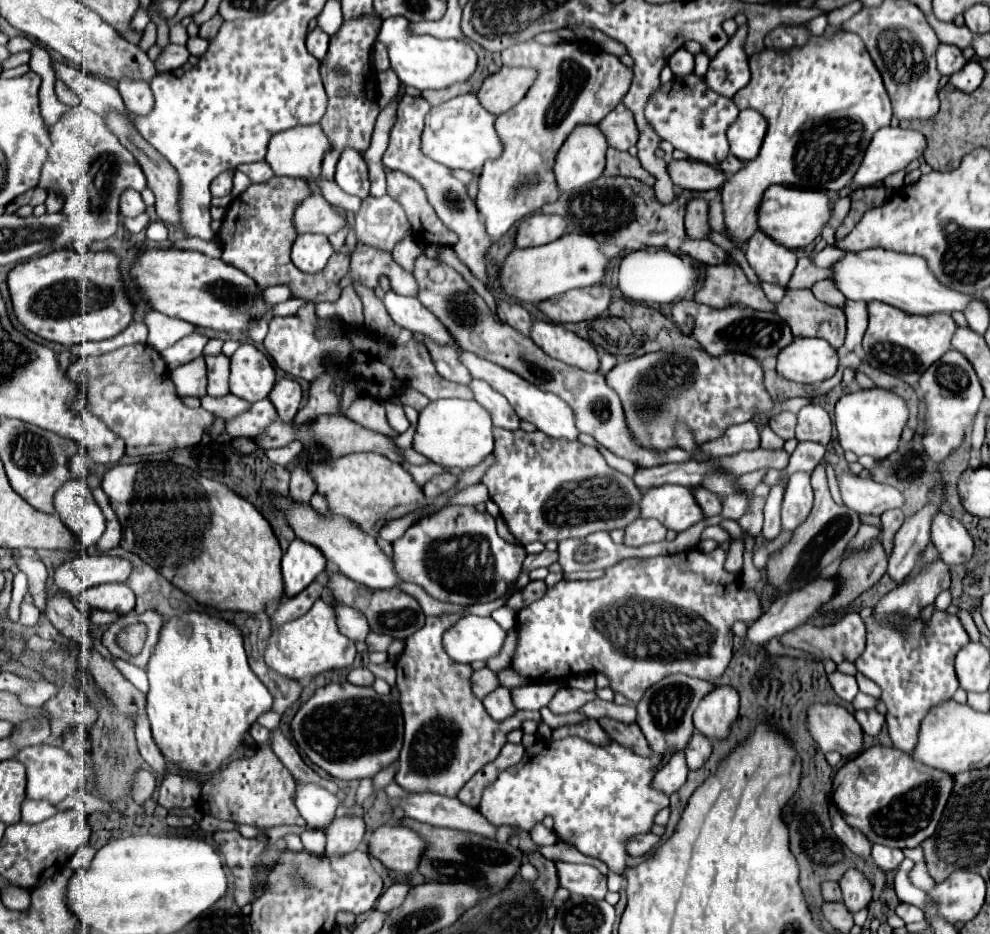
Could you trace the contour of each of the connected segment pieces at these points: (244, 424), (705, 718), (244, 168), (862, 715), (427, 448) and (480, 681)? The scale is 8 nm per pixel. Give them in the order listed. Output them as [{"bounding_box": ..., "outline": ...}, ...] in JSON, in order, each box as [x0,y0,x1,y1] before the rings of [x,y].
[{"bounding_box":[226,399,278,439],"outline":[[[262,399],[262,401],[256,401],[252,405],[250,411],[246,411],[246,415],[240,415],[232,421],[226,423],[226,433],[232,437],[232,439],[238,439],[238,437],[246,437],[246,439],[256,439],[258,435],[262,435],[268,425],[272,425],[274,421],[278,419],[276,415],[276,409],[272,407],[270,399]]]},{"bounding_box":[694,685,738,737],"outline":[[[716,685],[694,713],[696,729],[706,737],[726,737],[738,717],[738,691],[730,685]]]},{"bounding_box":[236,161,275,183],"outline":[[[256,161],[256,163],[250,163],[250,165],[238,165],[236,169],[242,171],[244,175],[248,175],[252,183],[264,183],[275,176],[266,161]]]},{"bounding_box":[854,709,884,735],"outline":[[[864,709],[864,711],[856,711],[854,713],[856,721],[862,725],[866,735],[878,735],[882,725],[884,725],[884,717],[876,711],[876,709]]]},{"bounding_box":[412,399,494,469],"outline":[[[462,399],[432,401],[426,409],[420,411],[416,433],[412,439],[412,449],[424,455],[428,461],[448,469],[476,467],[494,449],[492,419],[488,411],[484,411],[484,407],[480,407],[476,401]]]},{"bounding_box":[470,667,498,699],"outline":[[[482,667],[482,669],[476,669],[470,677],[470,687],[472,687],[472,693],[478,697],[478,699],[484,699],[490,691],[494,691],[498,687],[498,679],[496,675]]]}]

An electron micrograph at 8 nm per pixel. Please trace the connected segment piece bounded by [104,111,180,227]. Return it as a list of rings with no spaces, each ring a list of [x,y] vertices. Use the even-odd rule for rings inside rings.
[[[110,111],[110,113],[104,117],[104,123],[106,123],[108,129],[120,139],[120,143],[124,143],[124,147],[128,147],[128,151],[134,155],[134,159],[140,163],[140,167],[142,167],[142,171],[144,171],[144,175],[146,175],[146,179],[148,179],[148,189],[152,189],[152,193],[154,193],[154,197],[156,197],[156,213],[158,213],[158,217],[160,217],[164,223],[172,223],[172,225],[178,227],[178,221],[180,221],[180,217],[178,217],[178,201],[180,201],[178,191],[180,191],[180,183],[178,183],[178,179],[176,179],[176,169],[164,159],[164,155],[160,155],[160,153],[136,131],[136,127],[132,125],[132,121],[130,121],[128,117],[124,117],[124,115],[116,113],[116,111]]]

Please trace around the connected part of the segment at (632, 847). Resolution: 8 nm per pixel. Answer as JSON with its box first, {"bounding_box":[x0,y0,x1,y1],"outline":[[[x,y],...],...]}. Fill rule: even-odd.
{"bounding_box":[624,833,660,857],"outline":[[[644,833],[644,835],[636,835],[636,837],[630,837],[624,845],[626,845],[626,851],[628,851],[628,855],[632,855],[632,857],[642,857],[642,855],[646,855],[656,843],[660,841],[660,837],[658,835],[654,835],[654,833]]]}

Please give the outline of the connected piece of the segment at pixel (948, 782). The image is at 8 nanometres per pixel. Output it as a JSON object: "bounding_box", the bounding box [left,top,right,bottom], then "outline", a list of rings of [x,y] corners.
{"bounding_box":[832,747,952,847],"outline":[[[870,747],[862,751],[860,755],[846,761],[834,775],[832,781],[832,803],[842,813],[844,821],[850,827],[856,827],[862,831],[872,843],[888,845],[888,847],[918,847],[928,835],[936,831],[936,825],[940,821],[942,809],[948,801],[948,795],[952,793],[952,775],[924,767],[916,763],[908,753],[902,753],[894,747]]]}

